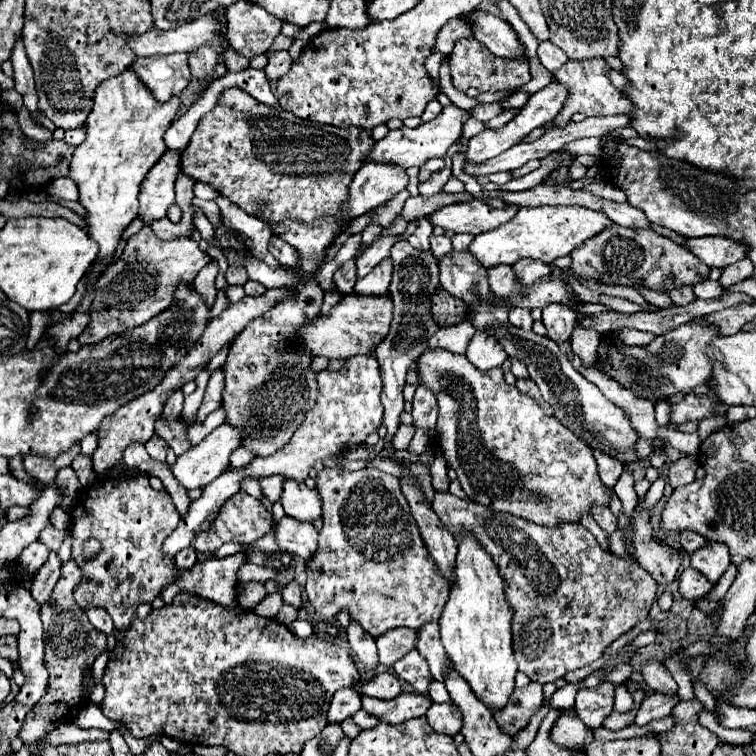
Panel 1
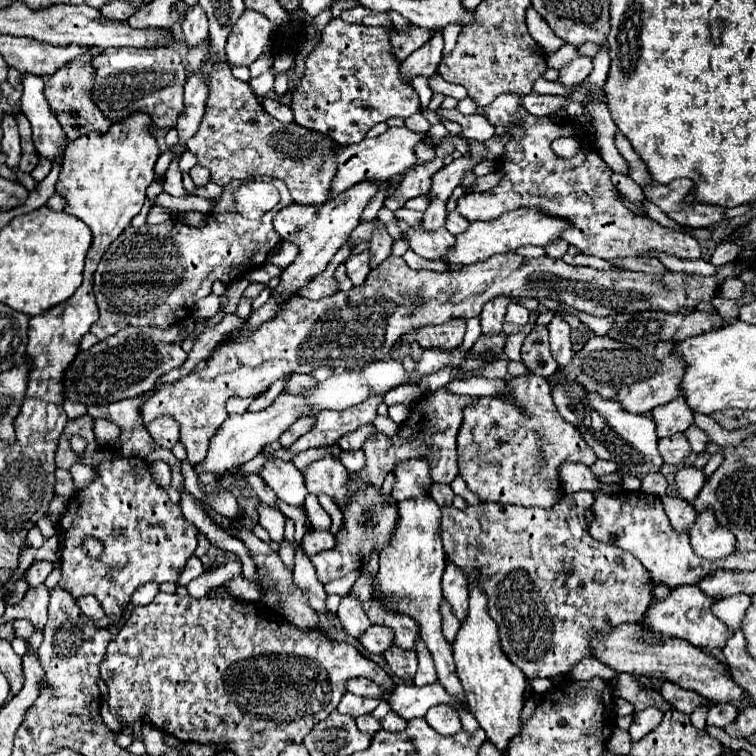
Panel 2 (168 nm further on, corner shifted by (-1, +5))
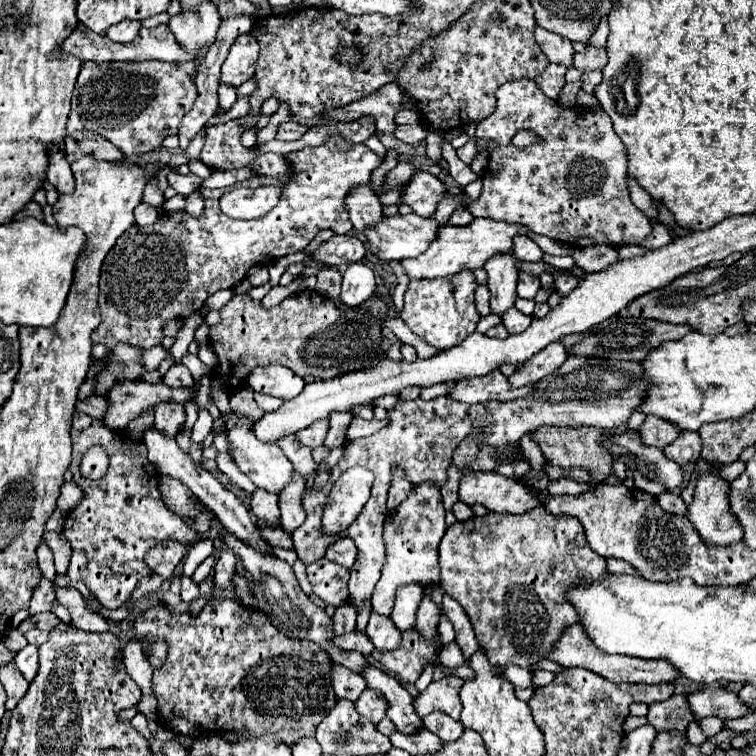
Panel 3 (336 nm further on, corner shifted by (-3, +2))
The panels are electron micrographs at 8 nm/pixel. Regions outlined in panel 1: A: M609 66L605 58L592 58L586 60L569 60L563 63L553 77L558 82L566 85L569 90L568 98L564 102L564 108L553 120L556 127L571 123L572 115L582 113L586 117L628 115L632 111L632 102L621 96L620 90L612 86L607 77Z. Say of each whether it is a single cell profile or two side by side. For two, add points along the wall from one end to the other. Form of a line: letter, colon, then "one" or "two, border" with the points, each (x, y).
A: one

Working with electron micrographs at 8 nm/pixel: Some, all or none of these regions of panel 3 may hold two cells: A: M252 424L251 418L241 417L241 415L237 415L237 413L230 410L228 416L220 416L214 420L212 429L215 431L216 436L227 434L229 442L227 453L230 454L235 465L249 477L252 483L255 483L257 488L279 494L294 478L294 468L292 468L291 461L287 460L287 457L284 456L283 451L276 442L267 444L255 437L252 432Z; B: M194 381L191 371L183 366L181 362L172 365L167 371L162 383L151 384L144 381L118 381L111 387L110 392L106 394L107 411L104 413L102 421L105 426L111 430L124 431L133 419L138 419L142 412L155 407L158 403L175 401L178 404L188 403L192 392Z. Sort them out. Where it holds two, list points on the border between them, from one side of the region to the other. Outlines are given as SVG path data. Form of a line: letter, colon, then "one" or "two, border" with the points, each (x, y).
A: one
B: two, border (163, 380), (170, 388), (188, 386), (191, 388)

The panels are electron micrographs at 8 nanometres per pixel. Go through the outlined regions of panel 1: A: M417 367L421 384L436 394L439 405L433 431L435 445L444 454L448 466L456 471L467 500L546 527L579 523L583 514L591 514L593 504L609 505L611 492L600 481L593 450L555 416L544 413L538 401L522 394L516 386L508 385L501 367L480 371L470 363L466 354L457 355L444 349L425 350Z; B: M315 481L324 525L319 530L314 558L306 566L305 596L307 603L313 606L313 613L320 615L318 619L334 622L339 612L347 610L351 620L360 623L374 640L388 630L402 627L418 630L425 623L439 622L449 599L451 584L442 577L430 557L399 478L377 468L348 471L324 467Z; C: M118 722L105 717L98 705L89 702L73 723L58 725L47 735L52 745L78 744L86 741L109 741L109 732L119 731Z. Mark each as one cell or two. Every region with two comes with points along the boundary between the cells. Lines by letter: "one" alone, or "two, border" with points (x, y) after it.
A: one
B: one
C: two, border (74, 723), (82, 728), (97, 727), (108, 732)

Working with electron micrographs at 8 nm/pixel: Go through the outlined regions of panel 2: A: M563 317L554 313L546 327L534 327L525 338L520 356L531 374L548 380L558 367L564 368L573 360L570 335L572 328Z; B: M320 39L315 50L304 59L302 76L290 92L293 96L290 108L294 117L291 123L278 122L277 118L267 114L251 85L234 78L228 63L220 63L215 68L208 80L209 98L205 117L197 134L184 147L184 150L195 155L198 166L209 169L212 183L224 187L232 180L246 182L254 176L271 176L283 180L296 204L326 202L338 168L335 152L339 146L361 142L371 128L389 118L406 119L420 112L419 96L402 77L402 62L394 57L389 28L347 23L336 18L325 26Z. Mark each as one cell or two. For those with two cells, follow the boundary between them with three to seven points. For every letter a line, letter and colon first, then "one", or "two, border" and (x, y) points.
A: two, border (546, 327), (549, 351), (558, 366)
B: two, border (294, 121), (296, 120), (306, 128), (315, 129), (323, 133), (339, 145)

